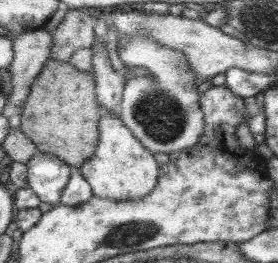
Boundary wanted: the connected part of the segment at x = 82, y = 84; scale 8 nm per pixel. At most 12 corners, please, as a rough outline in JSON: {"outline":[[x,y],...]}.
{"outline":[[49,58],[20,112],[38,152],[80,168],[98,145],[96,80]]}

